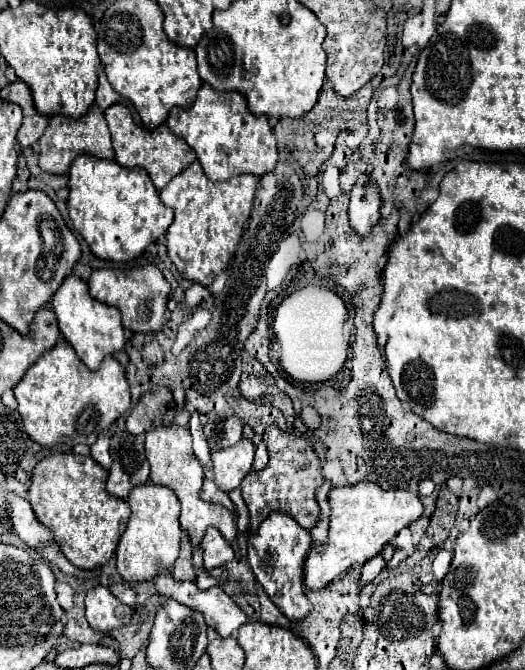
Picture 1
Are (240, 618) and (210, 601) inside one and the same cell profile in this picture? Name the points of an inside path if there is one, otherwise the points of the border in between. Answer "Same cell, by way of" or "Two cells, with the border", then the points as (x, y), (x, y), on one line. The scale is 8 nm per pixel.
Same cell, by way of (228, 618)

